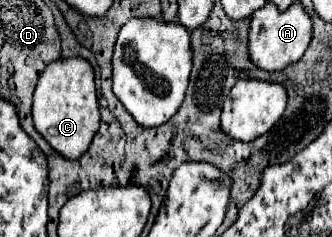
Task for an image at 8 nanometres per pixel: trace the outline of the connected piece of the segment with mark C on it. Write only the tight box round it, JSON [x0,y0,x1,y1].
[32,58,100,160]

